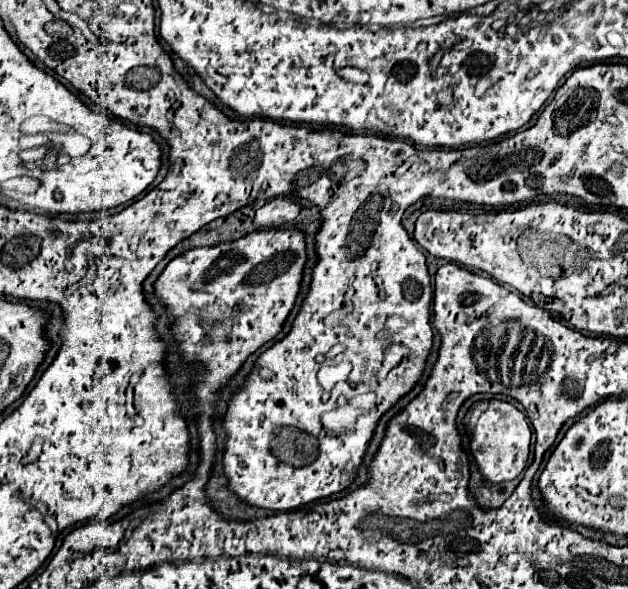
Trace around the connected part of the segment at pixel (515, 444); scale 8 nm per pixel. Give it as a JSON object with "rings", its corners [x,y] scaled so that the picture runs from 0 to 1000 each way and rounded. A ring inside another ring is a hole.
{"rings":[[[782,677],[775,681],[772,698],[760,711],[753,745],[747,756],[763,803],[782,820],[801,820],[817,817],[836,796],[842,776],[842,752],[846,752],[846,728],[836,701],[830,701],[820,688],[807,681]]]}

